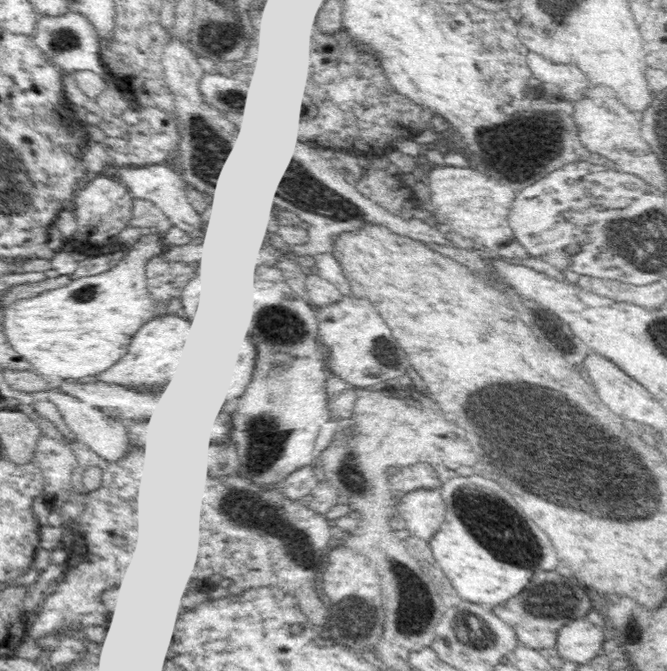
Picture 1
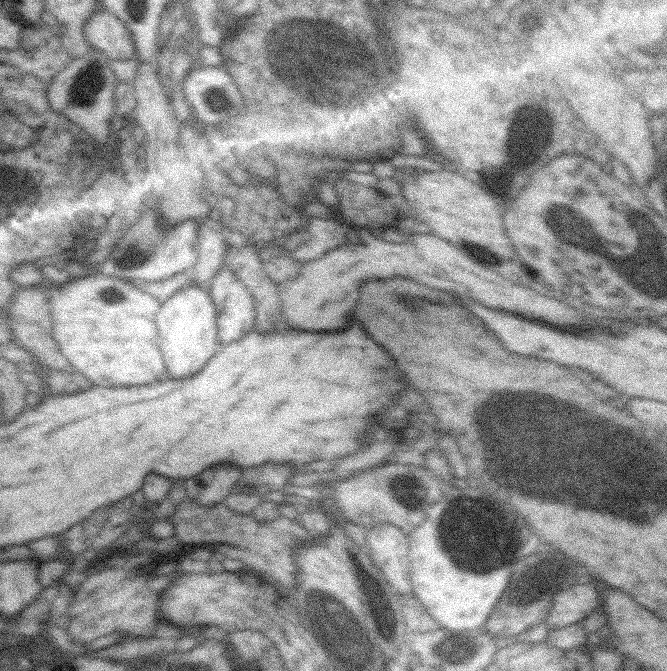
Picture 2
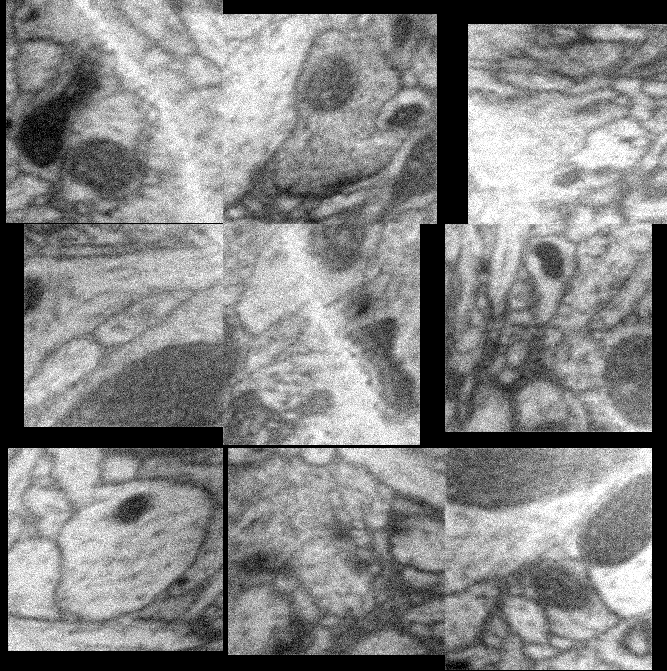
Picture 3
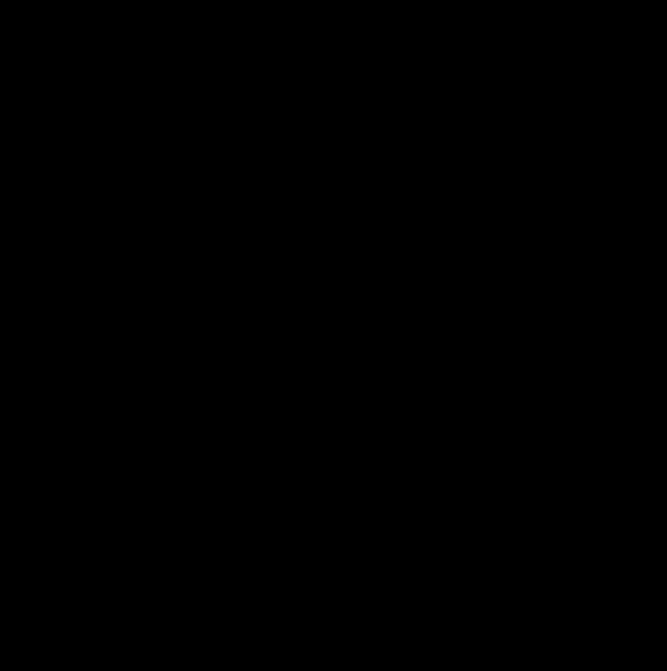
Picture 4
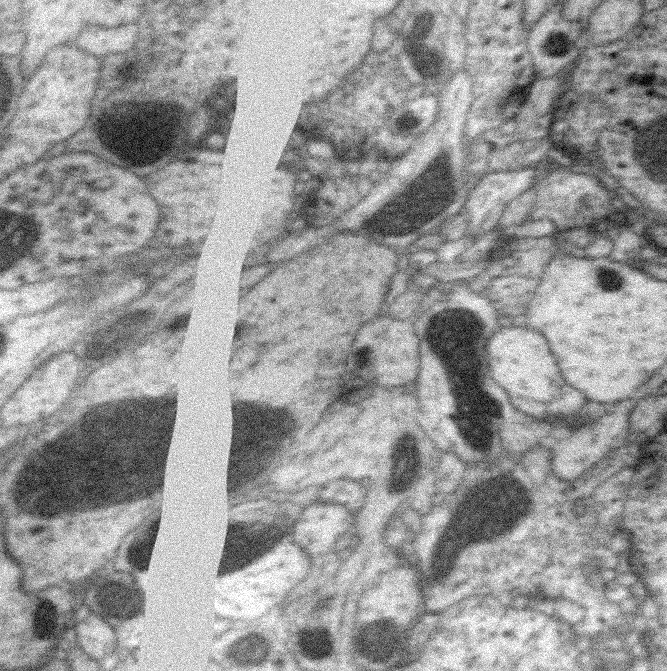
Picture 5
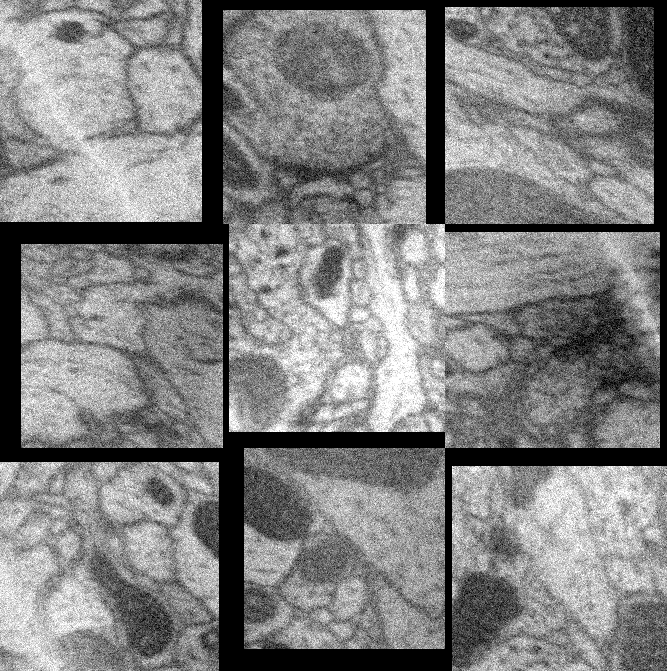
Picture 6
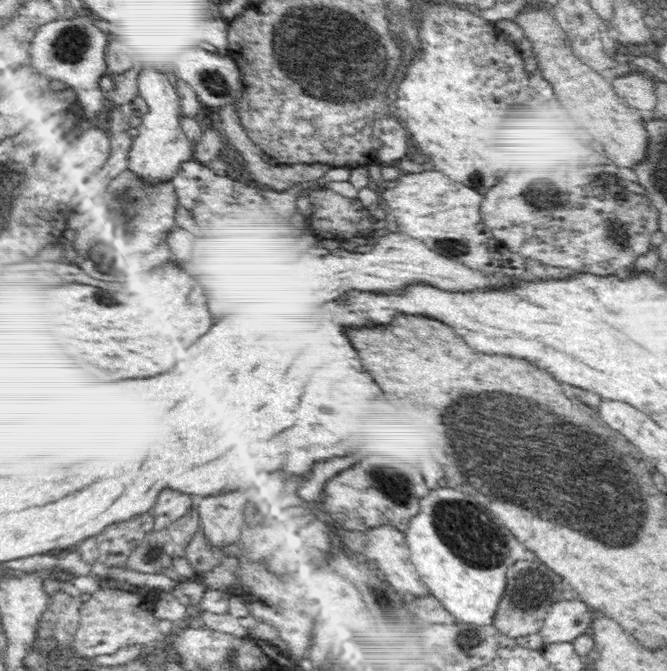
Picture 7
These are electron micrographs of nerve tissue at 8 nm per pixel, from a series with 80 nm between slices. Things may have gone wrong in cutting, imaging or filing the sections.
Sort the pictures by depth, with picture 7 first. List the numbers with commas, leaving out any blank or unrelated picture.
7, 2, 6, 3, 1, 5

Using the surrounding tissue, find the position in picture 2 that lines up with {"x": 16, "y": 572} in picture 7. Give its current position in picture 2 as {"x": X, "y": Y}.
{"x": 5, "y": 566}

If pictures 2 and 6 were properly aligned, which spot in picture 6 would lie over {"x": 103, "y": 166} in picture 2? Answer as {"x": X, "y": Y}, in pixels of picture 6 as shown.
{"x": 344, "y": 356}

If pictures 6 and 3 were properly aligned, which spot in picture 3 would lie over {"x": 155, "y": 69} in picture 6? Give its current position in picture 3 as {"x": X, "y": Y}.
{"x": 39, "y": 554}

